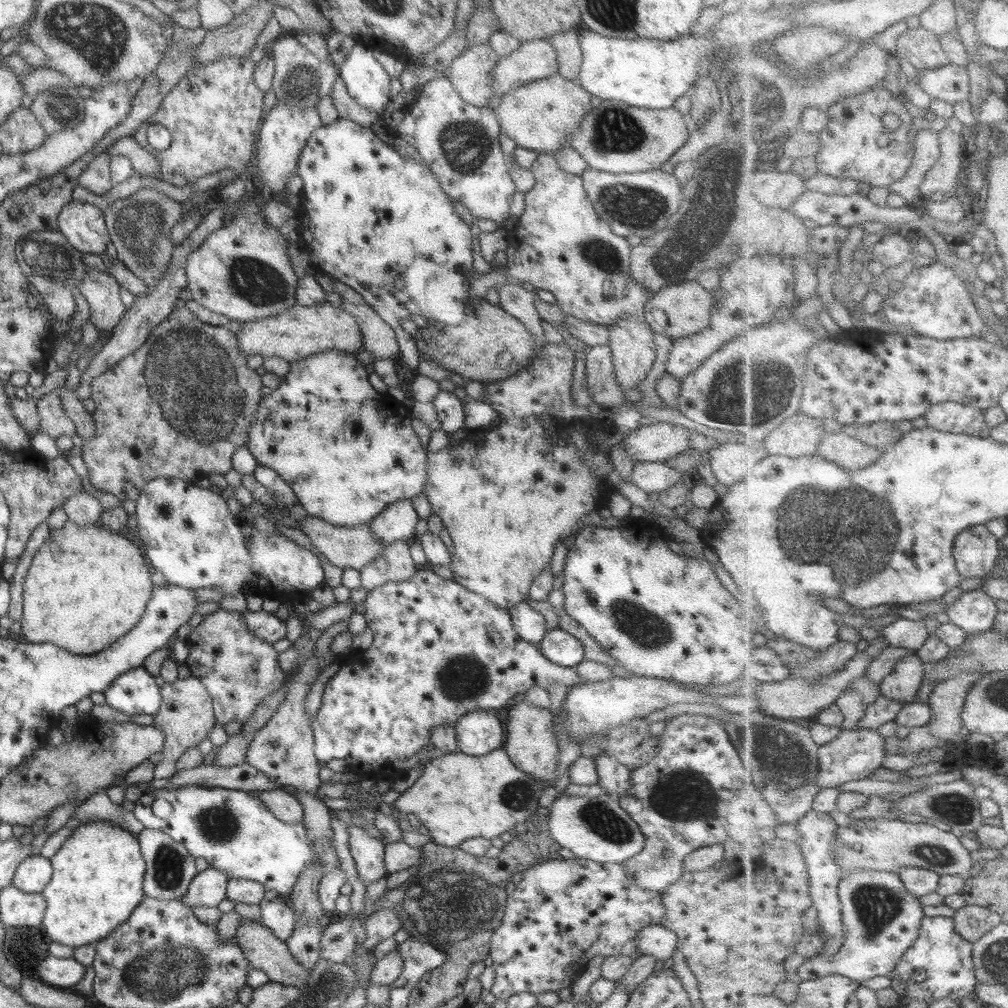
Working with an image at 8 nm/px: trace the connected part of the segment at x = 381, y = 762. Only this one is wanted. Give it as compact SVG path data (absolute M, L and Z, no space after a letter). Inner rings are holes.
M417 570L415 575L408 580L402 582L390 581L384 583L372 591L368 591L368 596L364 600L364 608L368 627L374 633L374 642L368 650L358 651L350 650L348 654L341 656L340 670L328 680L321 696L321 707L319 711L311 718L312 722L312 735L314 735L314 752L316 758L322 762L329 760L345 760L348 764L348 771L359 772L361 775L378 774L378 778L386 778L392 780L396 774L406 772L411 768L421 768L428 764L432 758L423 757L420 755L423 748L429 746L430 733L432 727L439 725L452 725L464 716L467 712L473 710L493 710L494 708L502 708L506 706L506 702L516 696L516 694L525 693L532 685L540 685L545 689L554 683L562 683L566 686L574 686L578 683L586 683L578 677L576 668L558 666L545 658L541 652L538 644L531 644L525 642L514 629L512 618L508 615L507 609L496 607L492 602L488 602L484 597L472 592L454 582L453 579L444 579L434 570Z

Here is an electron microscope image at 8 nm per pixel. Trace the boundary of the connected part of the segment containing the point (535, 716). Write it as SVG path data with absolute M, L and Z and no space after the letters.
M525 698L508 710L508 717L504 722L504 730L506 730L504 750L508 753L510 760L522 772L545 782L546 787L553 786L556 780L556 755L560 749L553 720L554 716L547 708L536 706Z

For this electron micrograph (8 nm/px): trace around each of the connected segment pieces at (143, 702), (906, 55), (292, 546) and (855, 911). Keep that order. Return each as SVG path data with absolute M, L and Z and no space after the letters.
M143 667L128 670L103 692L106 704L124 714L156 714L162 702L161 688Z
M924 26L909 28L904 32L899 37L898 51L894 55L922 70L936 69L951 63L941 36Z
M155 478L147 482L136 499L138 536L144 544L144 556L160 571L165 580L188 590L216 588L221 596L233 596L239 591L273 598L275 594L310 594L316 587L324 586L324 570L320 558L312 551L300 547L283 534L266 535L254 528L246 543L240 529L242 525L230 513L226 501L210 488L202 488L179 478Z
M859 870L848 874L842 880L840 896L849 930L845 945L834 956L807 959L796 972L804 981L840 974L861 984L871 978L889 976L922 933L923 920L927 916L920 896L912 894L900 874L881 870Z

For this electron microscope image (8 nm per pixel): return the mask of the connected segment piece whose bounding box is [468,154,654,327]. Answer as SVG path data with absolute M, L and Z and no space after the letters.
M539 154L529 172L533 174L536 183L528 193L524 194L525 209L519 216L519 226L514 232L516 240L514 246L510 246L505 251L508 255L508 264L504 266L506 271L479 273L471 268L468 271L470 300L476 299L479 302L480 299L484 299L491 286L497 290L504 283L530 282L536 289L550 291L556 297L557 305L565 314L574 318L608 327L629 314L641 322L648 323L645 318L645 306L654 292L649 292L629 273L632 247L626 238L614 234L610 222L604 222L606 219L594 210L584 191L581 176L568 174L560 169L555 156L549 154Z

